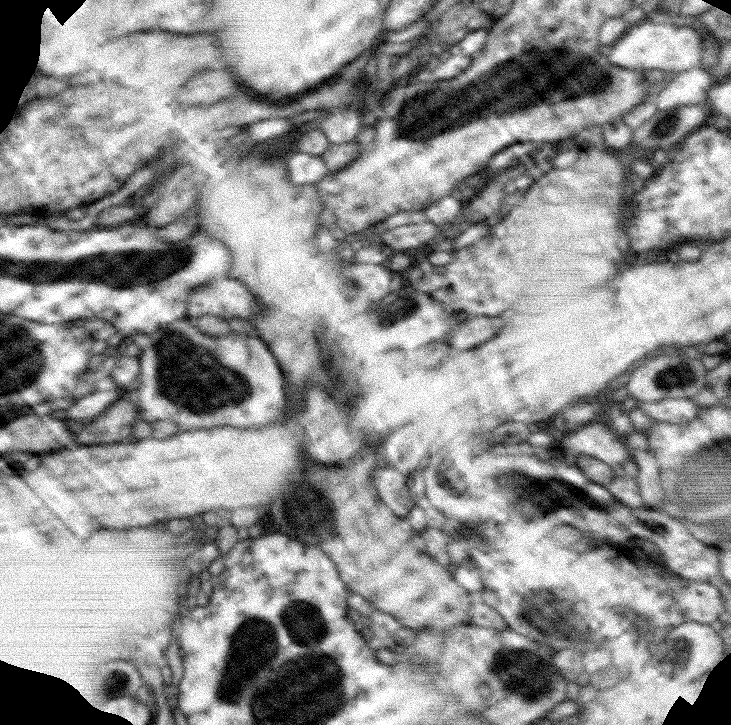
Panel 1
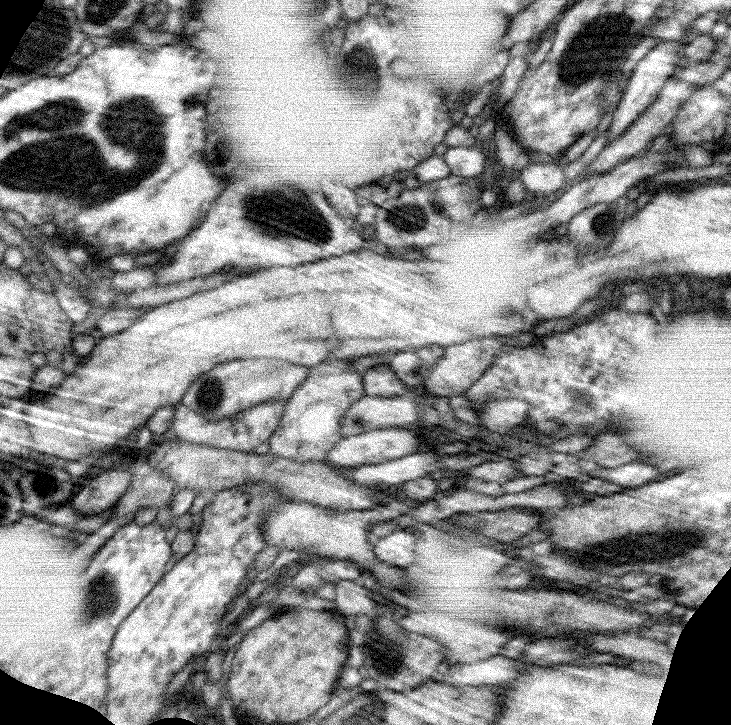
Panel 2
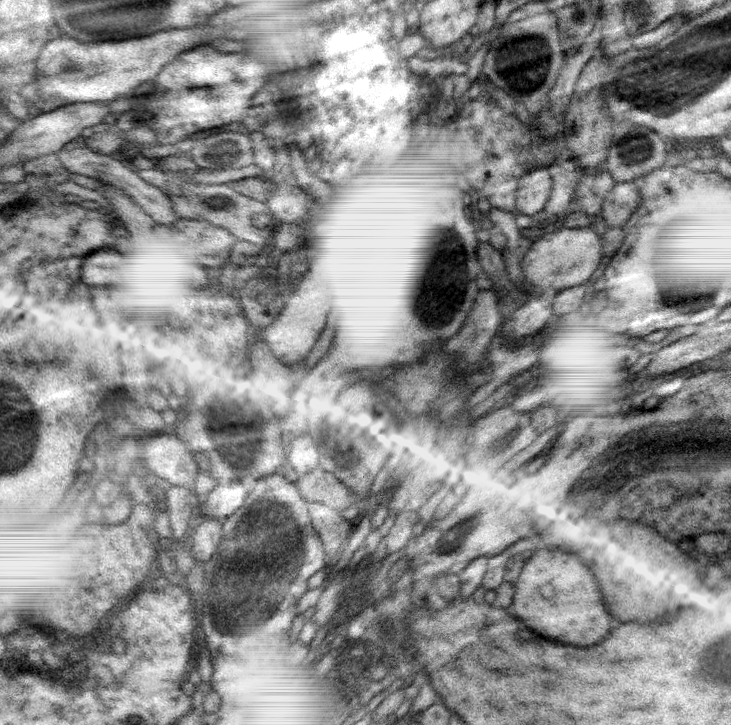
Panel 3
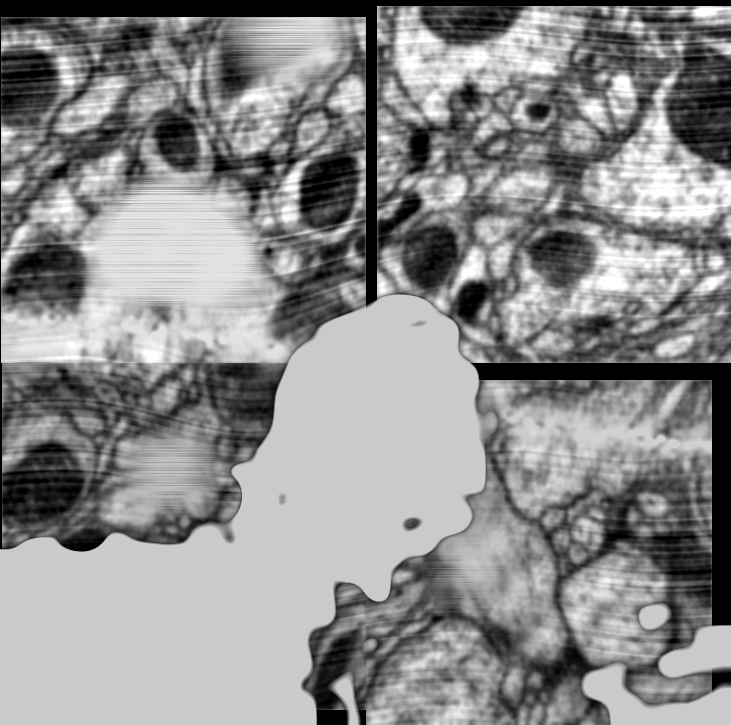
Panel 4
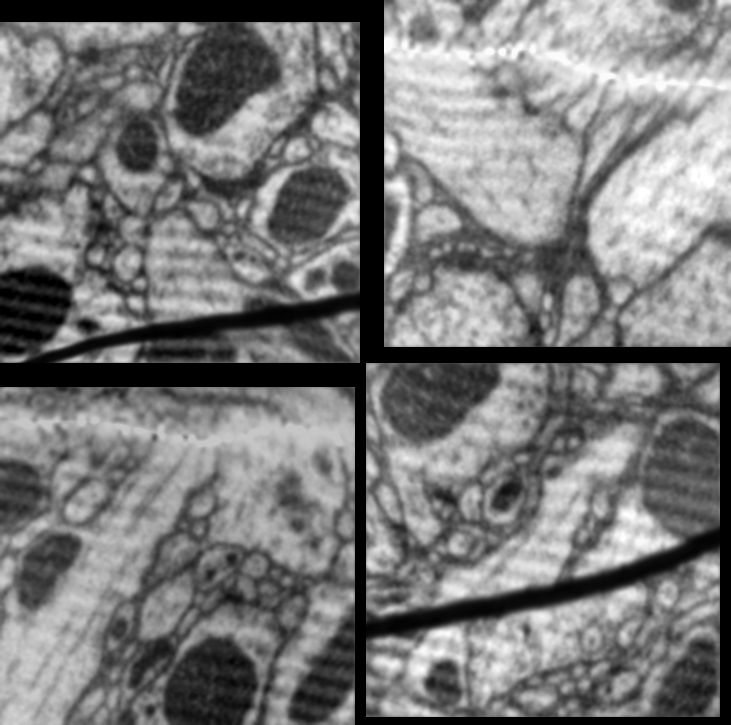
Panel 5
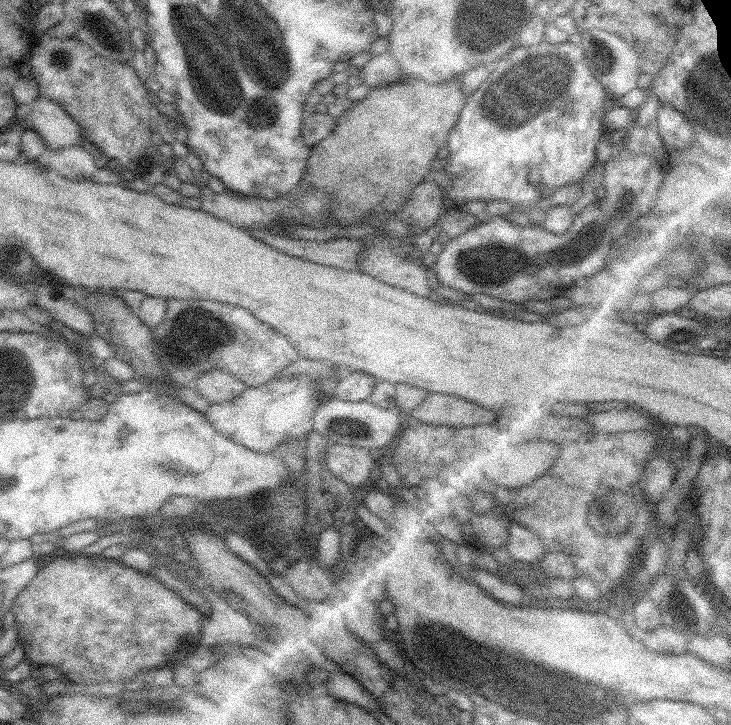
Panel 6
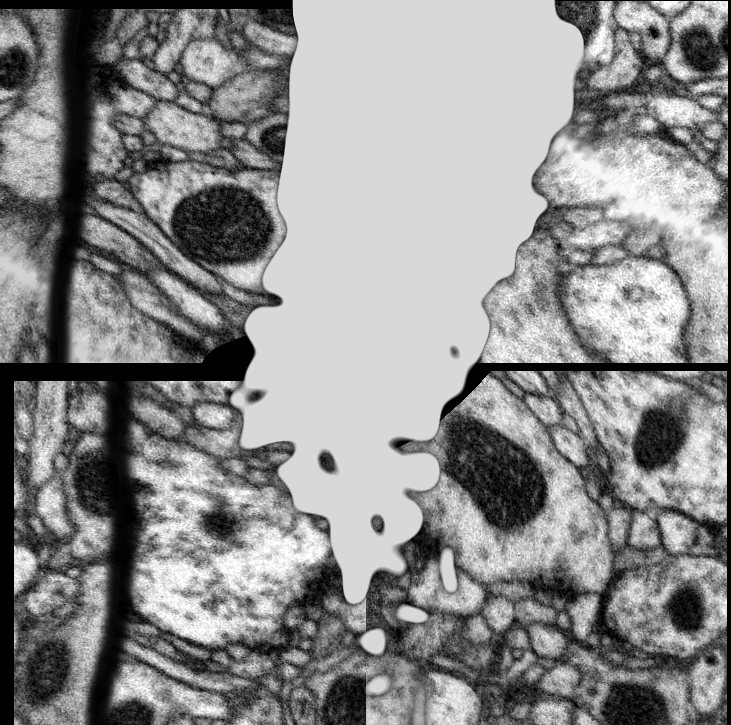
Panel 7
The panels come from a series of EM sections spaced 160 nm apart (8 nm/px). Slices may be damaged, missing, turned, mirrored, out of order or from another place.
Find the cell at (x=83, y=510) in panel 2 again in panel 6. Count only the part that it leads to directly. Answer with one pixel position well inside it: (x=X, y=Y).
(x=69, y=306)

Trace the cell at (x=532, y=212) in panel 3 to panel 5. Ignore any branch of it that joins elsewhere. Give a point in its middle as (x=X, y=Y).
(x=85, y=502)

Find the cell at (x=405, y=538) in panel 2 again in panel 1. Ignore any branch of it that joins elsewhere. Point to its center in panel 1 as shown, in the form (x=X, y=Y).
(x=306, y=169)

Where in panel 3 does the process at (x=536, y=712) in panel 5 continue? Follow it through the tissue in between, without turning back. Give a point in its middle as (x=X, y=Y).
(x=335, y=531)

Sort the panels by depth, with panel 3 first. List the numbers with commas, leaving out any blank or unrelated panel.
3, 7, 4, 5, 1, 6, 2

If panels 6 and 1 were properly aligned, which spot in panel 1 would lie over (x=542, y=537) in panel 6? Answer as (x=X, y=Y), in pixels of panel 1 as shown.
(x=534, y=194)

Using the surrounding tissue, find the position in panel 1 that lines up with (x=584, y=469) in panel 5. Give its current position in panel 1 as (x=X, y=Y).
(x=726, y=295)

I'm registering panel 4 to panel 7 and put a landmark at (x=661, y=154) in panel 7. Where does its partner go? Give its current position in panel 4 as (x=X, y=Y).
(x=529, y=450)

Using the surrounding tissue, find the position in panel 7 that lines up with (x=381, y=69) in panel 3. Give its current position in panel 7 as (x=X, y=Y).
(x=259, y=573)

